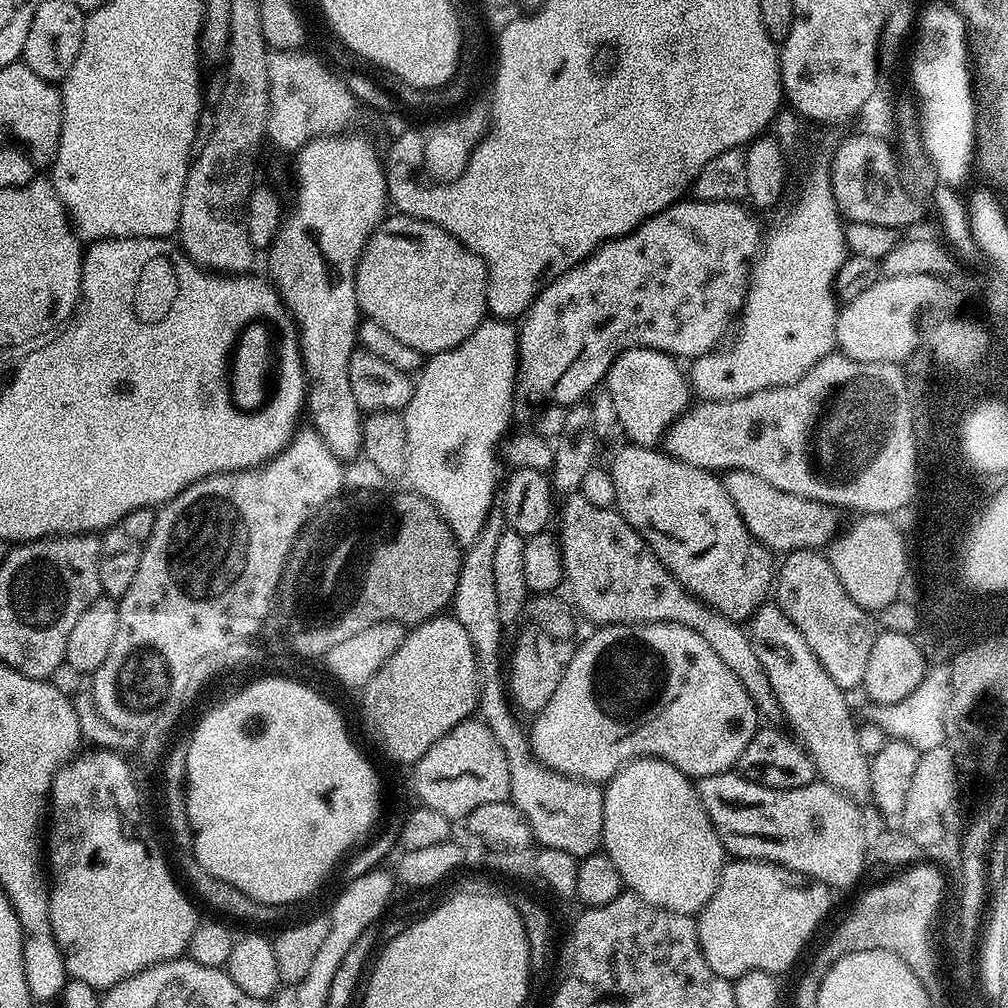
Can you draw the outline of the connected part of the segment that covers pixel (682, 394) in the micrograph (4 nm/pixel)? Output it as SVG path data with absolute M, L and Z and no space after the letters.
M628 348L610 366L606 389L616 411L616 420L631 443L659 445L668 427L688 411L690 384L676 364L679 363L666 352L653 348Z

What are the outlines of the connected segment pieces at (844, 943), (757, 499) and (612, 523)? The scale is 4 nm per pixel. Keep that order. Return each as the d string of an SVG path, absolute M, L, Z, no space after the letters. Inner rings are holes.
M917 862L897 871L893 880L885 884L876 884L869 892L860 896L860 901L848 912L848 917L832 932L832 937L820 948L820 953L807 965L803 972L812 980L812 996L818 998L818 990L824 981L824 975L846 954L862 950L886 950L898 954L910 970L922 982L929 996L938 992L936 975L933 975L932 947L927 943L927 925L936 909L936 903L945 903L944 884L946 876L935 863Z
M746 470L725 471L722 479L726 494L730 494L734 506L738 506L738 514L742 514L742 522L746 522L752 537L773 553L787 554L803 548L821 549L841 527L841 513L833 505L778 490L778 486L770 486L766 478L758 478L758 474L750 474Z
M572 494L567 497L564 505L559 505L558 520L560 516L560 532L558 539L560 541L560 553L564 563L564 580L566 588L572 591L570 595L571 603L575 611L581 617L584 616L592 623L592 626L603 626L606 624L649 624L650 622L670 622L671 624L681 624L706 638L706 643L726 666L742 682L746 694L756 704L757 713L761 717L781 715L778 702L772 693L770 678L766 678L766 670L762 670L762 662L758 662L758 654L754 654L754 646L748 638L747 631L737 621L731 620L728 616L723 616L715 608L703 604L692 593L687 592L682 585L662 566L662 562L654 553L648 549L648 544L637 532L632 529L630 522L621 516L615 508L603 508L602 506L593 506L586 502L579 494Z

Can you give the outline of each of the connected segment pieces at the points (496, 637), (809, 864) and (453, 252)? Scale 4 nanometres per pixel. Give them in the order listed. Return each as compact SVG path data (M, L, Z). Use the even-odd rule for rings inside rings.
M493 507L492 511L489 512L488 517L486 518L486 522L482 526L482 530L478 534L478 538L474 541L474 543L467 545L466 551L463 553L460 561L460 573L458 574L458 586L456 587L456 592L452 595L452 602L450 605L451 615L455 620L457 620L457 622L460 623L462 630L466 630L466 634L470 634L470 642L474 646L474 654L476 655L476 675L478 677L478 695L476 697L478 716L479 719L483 720L485 726L488 727L490 734L494 734L494 738L498 742L498 746L502 746L502 754L506 754L506 766L508 767L508 794L510 802L526 818L526 822L532 830L532 836L535 843L539 845L540 848L566 850L566 854L570 854L571 856L575 856L577 858L594 856L601 851L604 842L604 839L602 838L602 822L604 821L604 788L601 787L599 783L590 780L577 780L570 776L564 776L560 772L553 770L553 768L547 768L543 762L536 759L536 756L532 753L529 733L526 731L525 725L524 728L520 725L519 718L521 719L521 717L518 715L517 709L510 701L510 696L506 689L506 678L502 673L502 668L500 672L500 632L502 633L502 625L500 623L500 619L498 618L498 601L494 595L494 549L498 543L498 538L502 538L505 527L506 521L504 518L503 507Z
M729 770L701 776L694 787L696 797L720 835L725 853L742 860L768 860L771 864L781 864L791 872L800 872L811 880L820 880L833 890L848 888L859 882L870 840L867 835L864 837L864 820L856 809L859 808L857 801L834 786L813 782L797 788L767 788L750 782L739 771Z
M392 214L381 220L360 256L356 267L356 301L367 319L378 322L398 342L414 346L425 357L436 356L466 342L489 315L488 271L482 258L439 228L431 218Z

